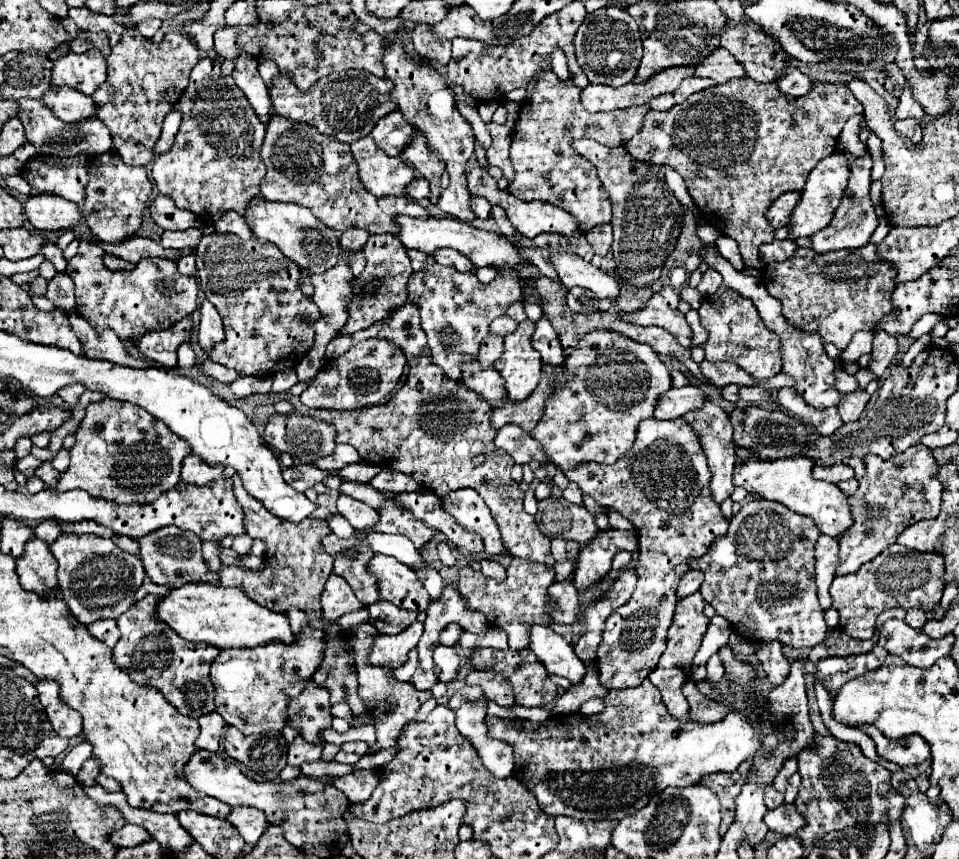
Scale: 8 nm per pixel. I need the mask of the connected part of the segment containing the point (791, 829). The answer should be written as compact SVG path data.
M786 803L768 811L764 821L766 821L770 831L780 833L780 835L796 835L796 831L802 825L806 825L804 817L798 813L798 809L794 805L786 805Z

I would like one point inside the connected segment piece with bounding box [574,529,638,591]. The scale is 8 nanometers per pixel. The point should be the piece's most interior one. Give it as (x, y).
(595, 560)

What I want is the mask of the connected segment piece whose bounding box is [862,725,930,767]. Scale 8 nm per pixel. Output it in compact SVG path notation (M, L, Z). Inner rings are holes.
M866 725L866 729L862 731L876 743L878 757L890 763L908 767L908 765L920 765L924 759L930 757L930 745L926 745L926 741L922 741L922 737L918 735L888 739L888 737L882 737L882 733L874 729L874 725Z

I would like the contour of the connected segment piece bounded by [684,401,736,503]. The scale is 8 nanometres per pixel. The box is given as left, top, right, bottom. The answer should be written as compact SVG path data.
M706 401L706 405L702 409L694 409L690 413L684 415L684 421L690 423L698 437L700 437L700 443L702 443L702 449L708 457L708 465L712 469L712 481L710 481L710 489L714 493L714 501L716 503L722 503L726 497L732 495L734 491L734 483L732 483L732 471L734 471L734 439L732 439L732 425L730 425L730 417L728 413L724 413L718 405Z

